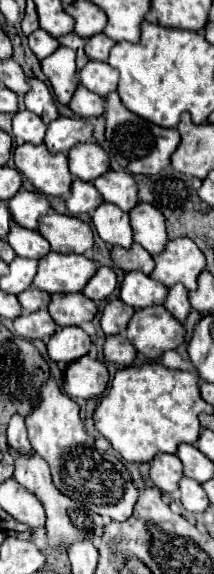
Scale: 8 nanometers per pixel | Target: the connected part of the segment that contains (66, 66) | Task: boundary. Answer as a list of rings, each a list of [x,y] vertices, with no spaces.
[[[60,46],[52,56],[42,60],[42,72],[48,76],[56,100],[64,106],[72,100],[78,88],[76,64],[74,64],[74,50]]]

